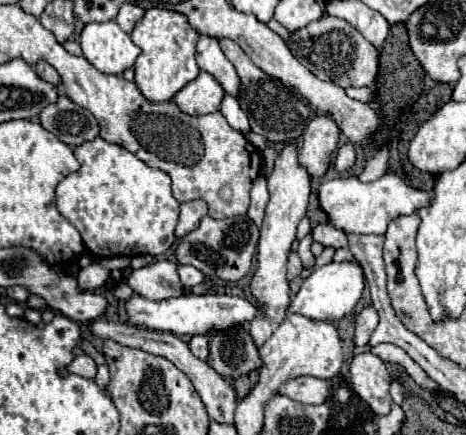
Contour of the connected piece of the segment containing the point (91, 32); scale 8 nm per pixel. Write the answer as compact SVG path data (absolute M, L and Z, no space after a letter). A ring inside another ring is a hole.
M116 21L88 23L80 35L84 57L102 73L124 73L134 67L140 49Z

